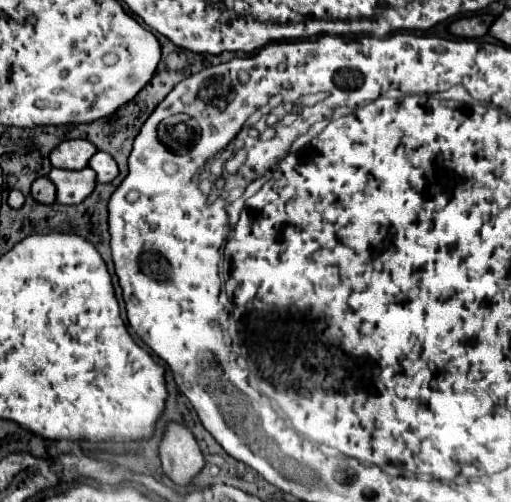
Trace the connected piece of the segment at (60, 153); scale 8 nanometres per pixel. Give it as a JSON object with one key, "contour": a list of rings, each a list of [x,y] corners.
{"contour":[[[69,139],[63,141],[59,147],[55,147],[49,155],[51,165],[59,167],[59,169],[71,169],[71,171],[79,171],[83,167],[87,167],[89,159],[97,153],[95,145],[85,141],[85,139]]]}

